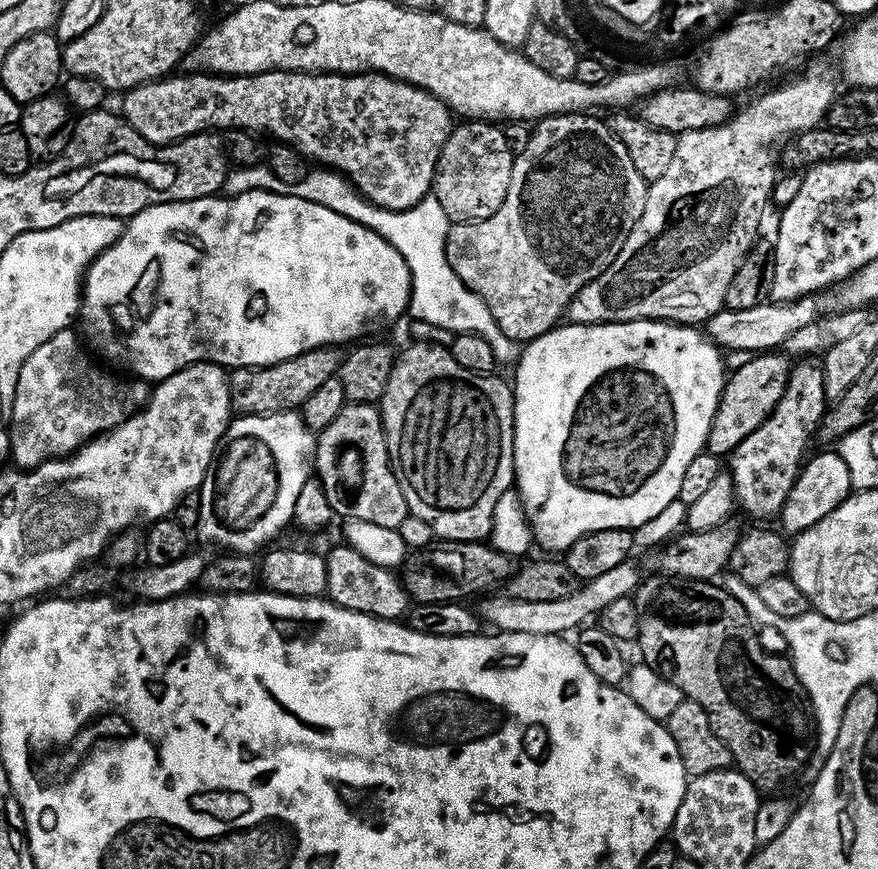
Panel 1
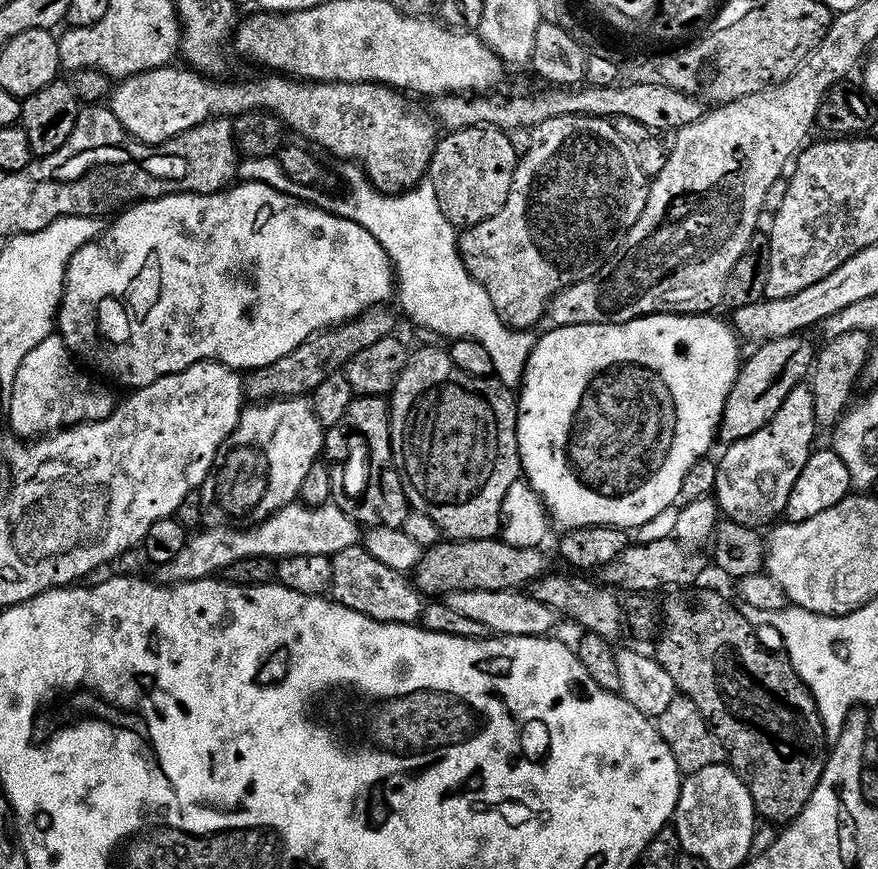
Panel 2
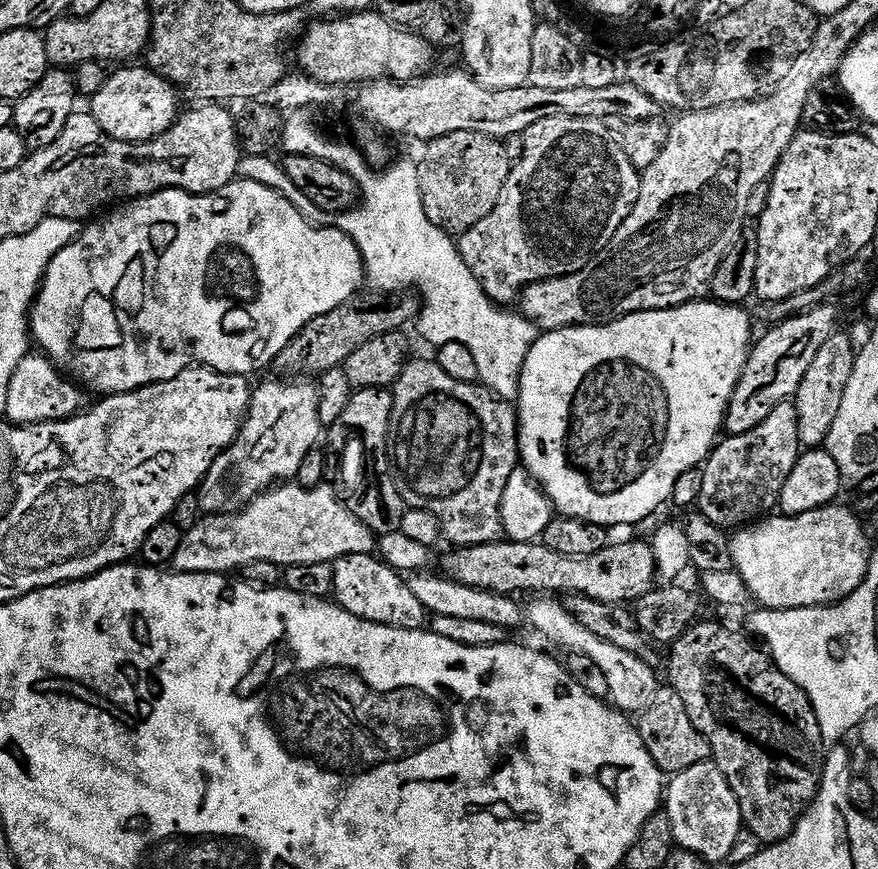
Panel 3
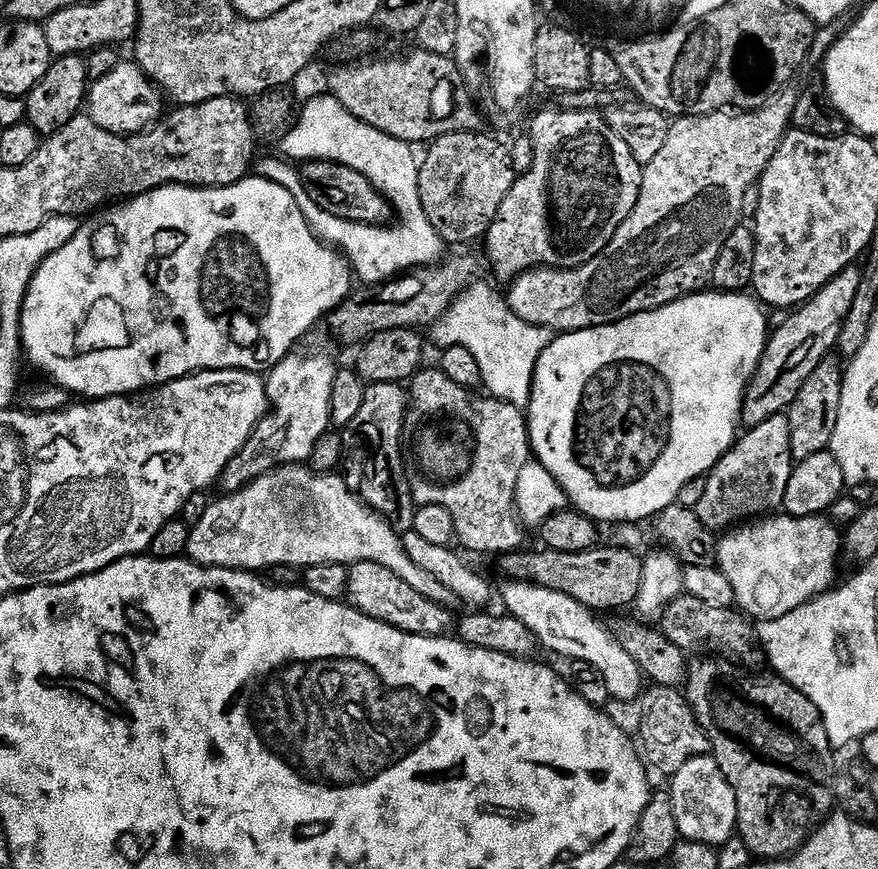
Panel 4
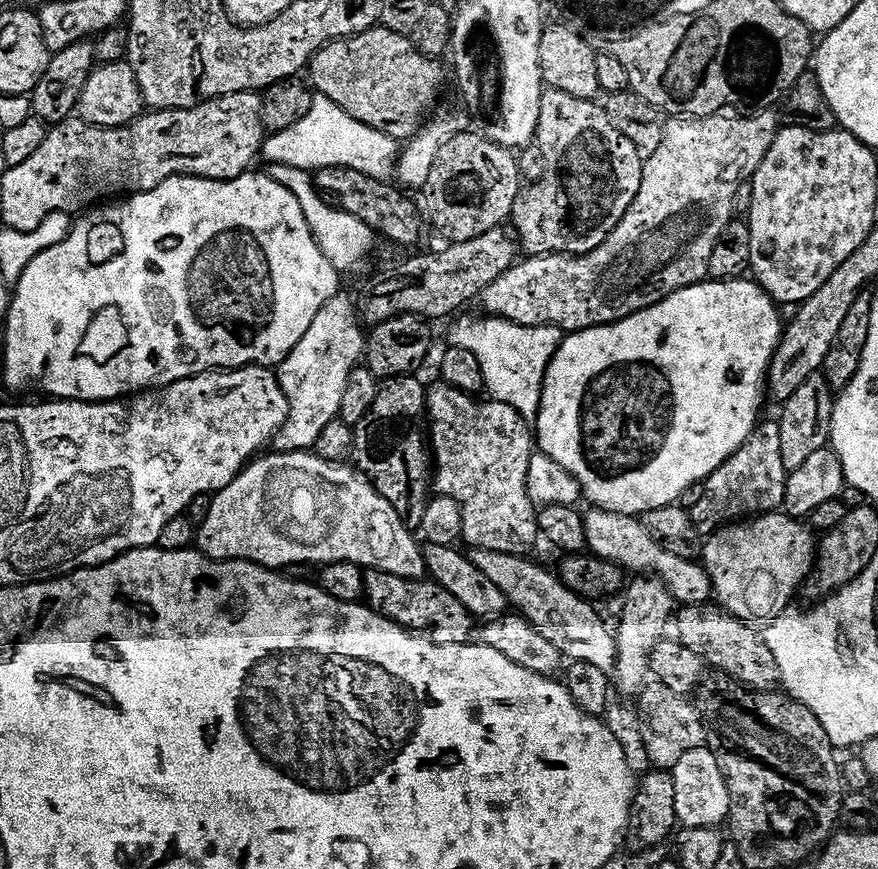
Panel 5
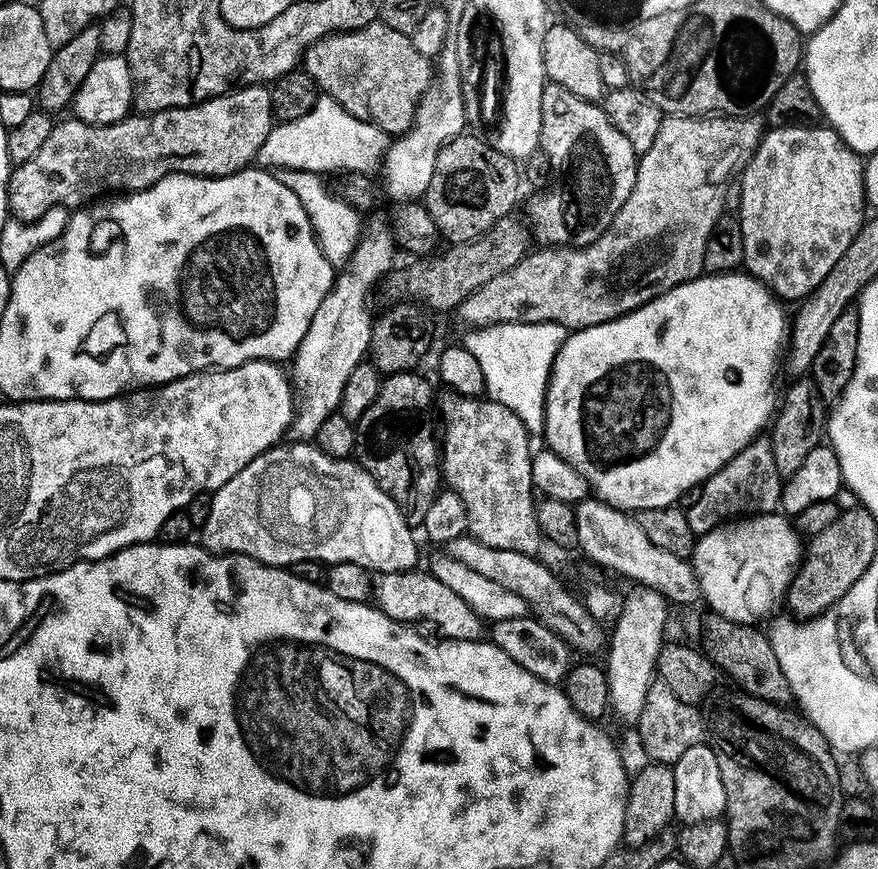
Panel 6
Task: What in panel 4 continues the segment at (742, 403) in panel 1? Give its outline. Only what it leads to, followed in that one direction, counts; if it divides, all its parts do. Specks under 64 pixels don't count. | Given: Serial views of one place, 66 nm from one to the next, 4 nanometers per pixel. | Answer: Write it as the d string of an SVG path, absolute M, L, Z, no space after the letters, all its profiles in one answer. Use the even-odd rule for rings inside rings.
M853 266L844 268L826 286L819 288L813 296L809 296L780 325L775 325L769 335L768 345L758 362L758 370L753 374L744 395L743 423L749 429L774 418L780 413L787 413L792 407L794 398L798 398L798 390L806 386L806 378L818 370L818 366L829 359L828 352L840 342L840 331L846 322L846 314L850 314L850 306L854 306L854 297L858 294L861 269Z

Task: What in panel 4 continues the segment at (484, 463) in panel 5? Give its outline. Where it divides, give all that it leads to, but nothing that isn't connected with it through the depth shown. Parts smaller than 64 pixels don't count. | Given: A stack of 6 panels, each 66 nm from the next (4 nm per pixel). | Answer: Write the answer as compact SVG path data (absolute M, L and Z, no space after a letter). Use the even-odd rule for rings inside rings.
M425 367L417 372L410 381L410 399L407 409L406 436L409 441L412 439L411 455L413 452L416 455L417 462L420 463L420 469L414 472L411 477L413 500L416 501L417 505L433 504L450 510L450 516L454 518L456 539L461 549L469 548L472 552L489 552L493 558L506 552L523 549L525 547L524 532L526 533L526 528L525 525L520 523L520 516L516 512L516 491L518 490L518 474L522 474L522 466L526 466L526 462L530 458L528 422L525 413L512 404L507 404L487 394L481 394L479 391L458 386L458 382L450 382L450 378L446 378L446 374L441 372L439 367L427 368Z

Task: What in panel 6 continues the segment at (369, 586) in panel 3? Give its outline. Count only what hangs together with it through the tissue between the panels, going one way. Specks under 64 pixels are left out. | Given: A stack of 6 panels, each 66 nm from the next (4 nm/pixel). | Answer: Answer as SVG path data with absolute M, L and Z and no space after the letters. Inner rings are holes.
M415 570L406 573L386 573L374 584L374 600L381 612L399 624L420 626L425 620L432 628L437 628L445 640L458 642L480 642L486 636L486 621L474 612L462 594L454 594L431 571Z

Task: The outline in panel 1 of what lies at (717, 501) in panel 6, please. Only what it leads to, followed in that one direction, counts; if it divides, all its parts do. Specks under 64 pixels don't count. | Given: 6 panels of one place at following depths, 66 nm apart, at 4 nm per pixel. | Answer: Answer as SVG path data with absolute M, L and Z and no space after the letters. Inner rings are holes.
M801 361L793 367L786 394L772 418L750 434L731 453L729 471L735 490L735 501L756 520L772 521L779 517L790 490L796 485L805 461L808 444L817 435L828 412L823 367L816 362Z

